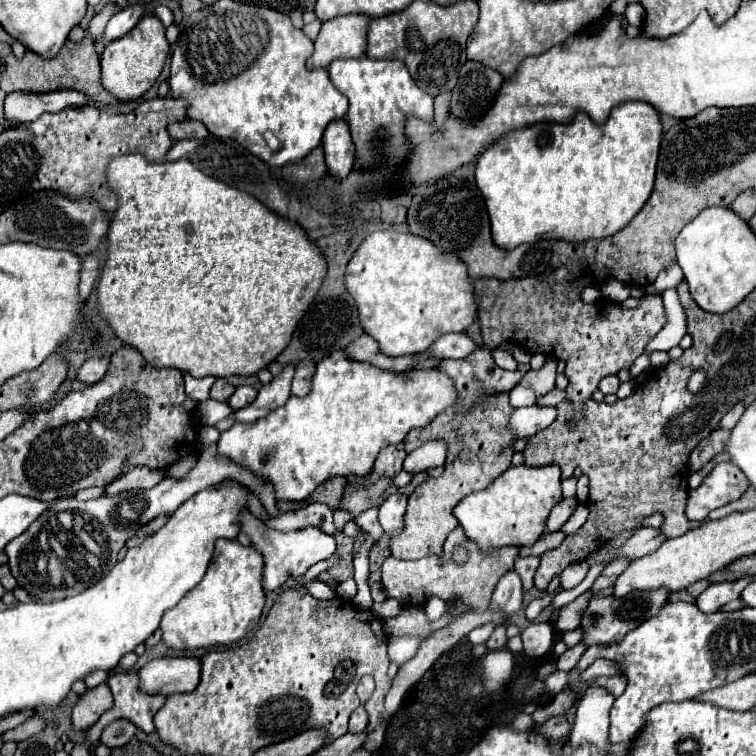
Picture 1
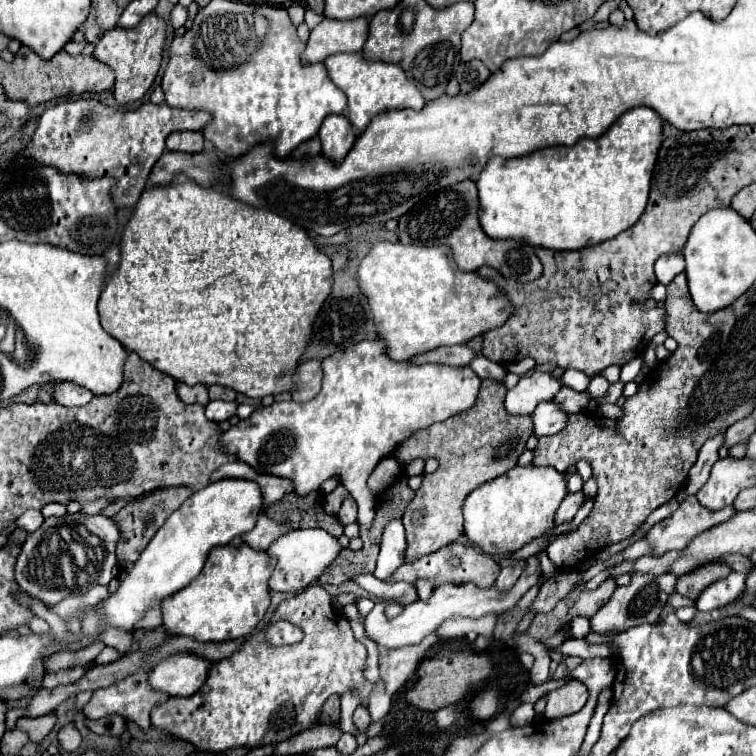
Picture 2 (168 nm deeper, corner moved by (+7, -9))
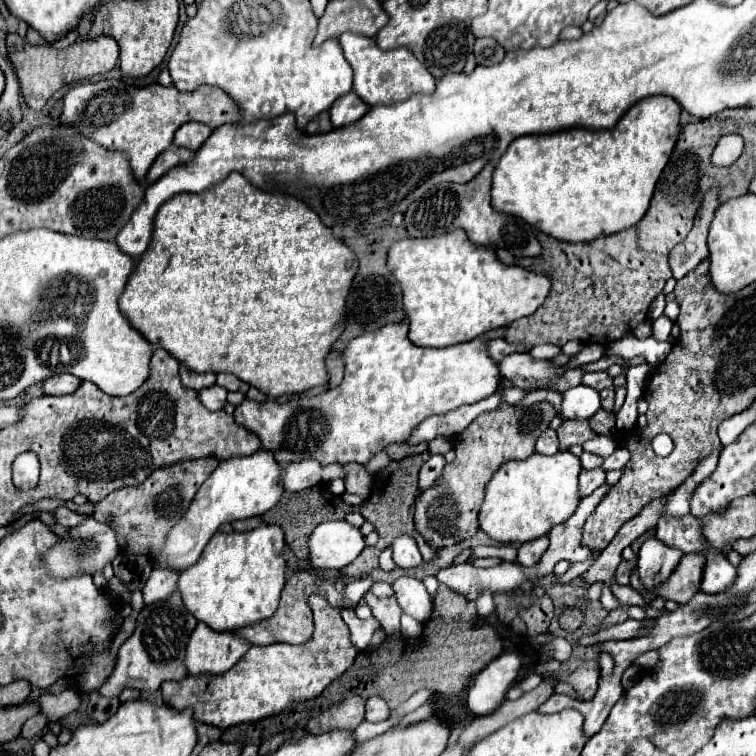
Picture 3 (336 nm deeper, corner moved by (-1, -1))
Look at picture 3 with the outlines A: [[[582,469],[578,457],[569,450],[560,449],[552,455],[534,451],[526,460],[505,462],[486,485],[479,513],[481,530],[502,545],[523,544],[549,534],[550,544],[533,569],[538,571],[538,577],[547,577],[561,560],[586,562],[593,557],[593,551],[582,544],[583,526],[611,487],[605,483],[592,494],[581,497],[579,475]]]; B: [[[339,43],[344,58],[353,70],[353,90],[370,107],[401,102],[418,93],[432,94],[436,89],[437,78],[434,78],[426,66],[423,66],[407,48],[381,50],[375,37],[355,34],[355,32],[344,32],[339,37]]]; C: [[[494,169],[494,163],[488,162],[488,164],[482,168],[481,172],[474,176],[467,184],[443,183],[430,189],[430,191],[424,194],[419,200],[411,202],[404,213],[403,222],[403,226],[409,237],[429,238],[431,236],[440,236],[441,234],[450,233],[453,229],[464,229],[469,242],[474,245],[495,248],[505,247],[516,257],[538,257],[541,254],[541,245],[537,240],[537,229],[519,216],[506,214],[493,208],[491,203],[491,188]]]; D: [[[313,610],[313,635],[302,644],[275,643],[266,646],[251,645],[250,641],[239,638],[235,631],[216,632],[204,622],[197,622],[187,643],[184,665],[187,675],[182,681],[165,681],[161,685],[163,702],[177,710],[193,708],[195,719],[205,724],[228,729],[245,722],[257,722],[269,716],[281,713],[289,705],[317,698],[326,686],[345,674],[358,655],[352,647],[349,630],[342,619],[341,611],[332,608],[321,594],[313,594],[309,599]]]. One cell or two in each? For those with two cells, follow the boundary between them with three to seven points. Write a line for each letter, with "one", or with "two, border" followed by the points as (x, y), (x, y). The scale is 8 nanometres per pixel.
A: two, border (581, 497), (573, 512), (563, 521), (557, 523), (549, 533)
B: one
C: one
D: two, border (251, 645), (239, 660), (223, 673), (187, 675)

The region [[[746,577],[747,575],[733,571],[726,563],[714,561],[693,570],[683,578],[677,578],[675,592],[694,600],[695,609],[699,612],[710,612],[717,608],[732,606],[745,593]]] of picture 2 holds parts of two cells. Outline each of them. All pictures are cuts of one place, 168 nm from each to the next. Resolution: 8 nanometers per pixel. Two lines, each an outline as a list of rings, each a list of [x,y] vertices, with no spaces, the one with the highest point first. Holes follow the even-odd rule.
[[[714,561],[693,570],[683,578],[677,578],[675,592],[696,601],[705,588],[710,587],[710,584],[714,584],[717,580],[726,579],[732,572],[731,566]]]
[[[733,571],[726,579],[710,584],[695,601],[695,609],[699,612],[710,612],[732,606],[745,593],[746,577],[747,575]]]

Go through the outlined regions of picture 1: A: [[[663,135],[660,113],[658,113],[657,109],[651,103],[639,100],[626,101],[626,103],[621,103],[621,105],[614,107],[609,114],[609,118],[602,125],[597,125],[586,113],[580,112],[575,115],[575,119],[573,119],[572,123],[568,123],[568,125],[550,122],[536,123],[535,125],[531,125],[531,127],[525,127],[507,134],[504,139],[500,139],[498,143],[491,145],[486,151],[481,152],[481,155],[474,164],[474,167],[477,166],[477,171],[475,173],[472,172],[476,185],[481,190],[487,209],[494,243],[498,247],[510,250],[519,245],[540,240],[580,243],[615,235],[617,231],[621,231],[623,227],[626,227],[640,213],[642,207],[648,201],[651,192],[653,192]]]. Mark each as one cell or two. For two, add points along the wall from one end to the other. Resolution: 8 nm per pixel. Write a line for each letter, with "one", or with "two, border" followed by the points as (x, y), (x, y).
A: one

